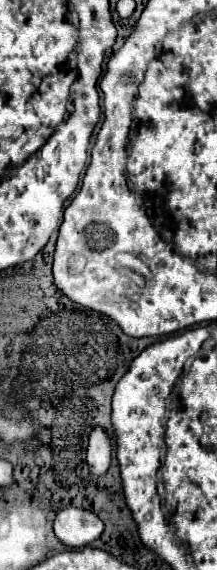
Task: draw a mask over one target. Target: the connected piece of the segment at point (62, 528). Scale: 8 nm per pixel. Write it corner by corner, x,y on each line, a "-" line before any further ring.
66,507
54,519
56,537
70,549
80,549
100,539
104,523
88,509

